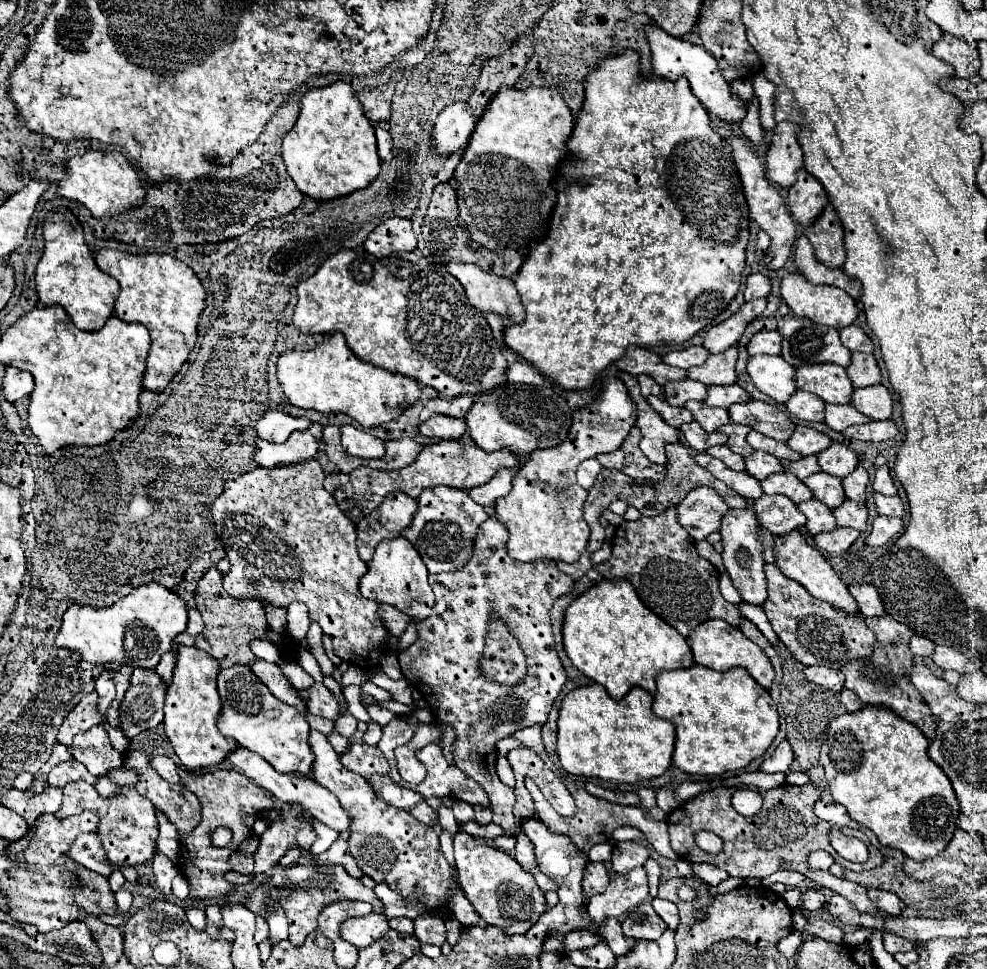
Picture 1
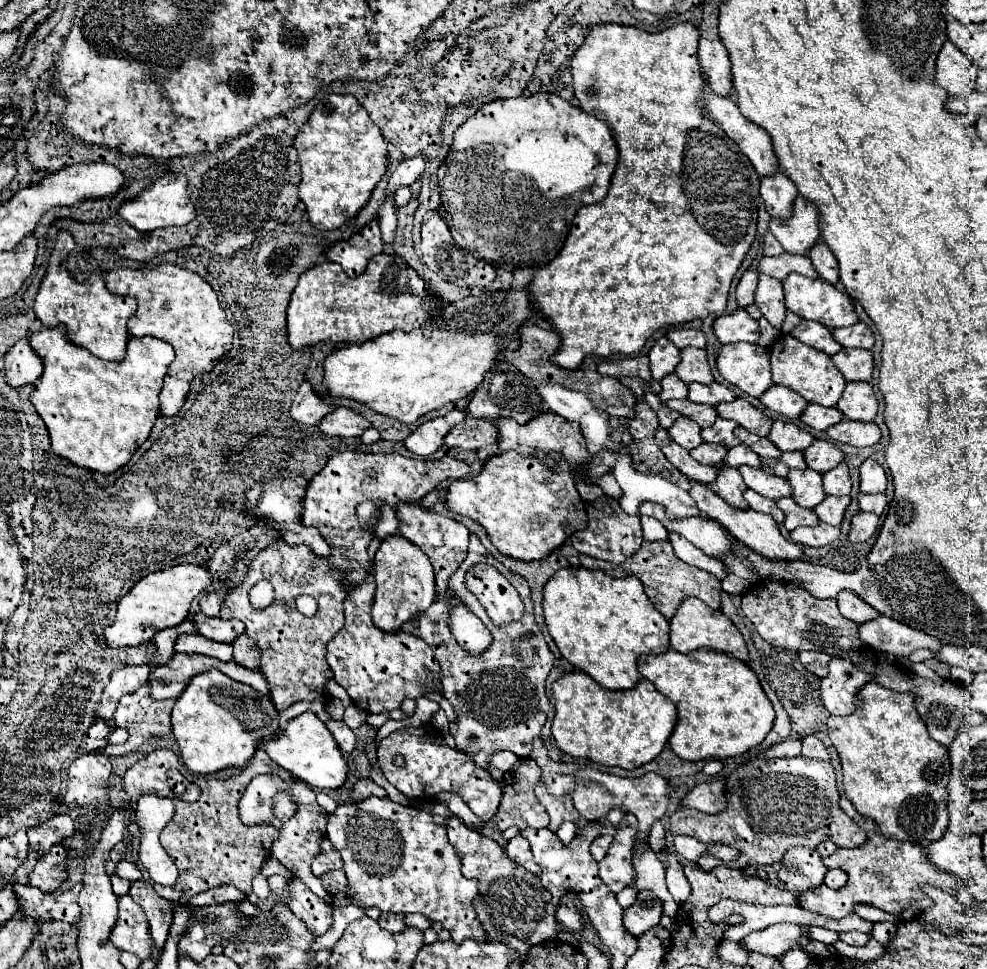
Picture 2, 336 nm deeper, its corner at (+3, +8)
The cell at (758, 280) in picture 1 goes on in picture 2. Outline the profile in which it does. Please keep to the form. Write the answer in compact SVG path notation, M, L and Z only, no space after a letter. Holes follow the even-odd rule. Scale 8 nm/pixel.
M746 269L738 287L736 287L736 301L740 307L748 307L754 303L756 287L758 287L758 273L752 269Z

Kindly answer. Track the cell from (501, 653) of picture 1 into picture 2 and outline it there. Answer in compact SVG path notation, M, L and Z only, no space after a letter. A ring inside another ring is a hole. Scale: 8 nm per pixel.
M478 563L466 575L466 587L472 591L488 617L500 627L518 621L524 615L524 603L510 581L492 565Z

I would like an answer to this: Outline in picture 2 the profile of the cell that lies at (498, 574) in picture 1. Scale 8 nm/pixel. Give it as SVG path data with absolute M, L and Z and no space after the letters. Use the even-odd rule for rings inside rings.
M472 533L468 557L452 575L448 583L448 595L446 597L436 595L434 603L430 605L428 611L424 611L424 615L404 623L400 629L420 637L432 647L434 659L440 665L442 695L450 701L450 705L456 711L456 723L450 723L450 733L456 739L456 749L468 753L468 757L484 771L490 771L490 759L496 751L518 747L520 749L518 755L522 755L524 745L532 745L534 737L540 735L540 729L546 723L546 715L550 707L544 683L554 667L554 655L548 649L542 631L536 627L528 581L522 575L516 575L514 571L508 571L504 565L500 565L492 553L482 553L482 549L476 547L484 547L484 545L476 537L476 533ZM474 563L490 563L498 567L500 573L516 587L516 591L520 593L526 605L526 613L520 621L510 623L506 627L496 627L486 615L486 611L482 611L482 605L478 605L476 597L464 587L464 575ZM454 603L464 603L468 611L480 617L484 625L490 629L492 645L488 647L488 651L480 655L468 655L456 643L456 639L452 639L448 621Z

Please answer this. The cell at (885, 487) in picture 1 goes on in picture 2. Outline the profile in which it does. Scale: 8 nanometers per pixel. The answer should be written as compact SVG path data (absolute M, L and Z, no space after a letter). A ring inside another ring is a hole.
M866 459L860 467L860 491L862 493L882 493L886 491L886 473L882 465L874 459Z

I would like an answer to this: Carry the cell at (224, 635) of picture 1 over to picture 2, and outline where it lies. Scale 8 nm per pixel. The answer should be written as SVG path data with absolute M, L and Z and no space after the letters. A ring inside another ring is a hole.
M216 589L214 593L206 593L200 599L200 611L206 613L208 617L220 617L220 605L228 597L230 589Z

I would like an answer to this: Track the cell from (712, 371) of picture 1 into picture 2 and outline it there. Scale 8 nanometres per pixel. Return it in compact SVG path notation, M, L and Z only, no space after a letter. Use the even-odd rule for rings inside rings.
M684 347L682 349L682 361L676 367L676 375L684 381L684 383L712 383L712 371L710 371L710 363L708 363L708 353L704 349L694 349L694 347Z

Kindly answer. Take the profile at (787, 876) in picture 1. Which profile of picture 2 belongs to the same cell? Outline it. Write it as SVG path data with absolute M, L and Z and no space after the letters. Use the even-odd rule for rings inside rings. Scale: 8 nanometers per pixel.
M842 797L840 799L840 809L850 815L868 835L866 845L856 847L856 849L838 849L836 853L832 853L830 857L824 857L824 865L826 867L840 867L848 873L848 883L842 889L830 889L826 885L820 885L816 889L808 889L800 895L800 905L812 913L820 913L824 917L832 917L832 919L842 919L846 915L850 915L854 911L856 905L860 903L868 903L874 905L882 911L888 911L892 915L896 915L900 921L910 921L916 919L918 913L922 913L924 909L928 909L932 905L932 899L926 897L918 885L920 883L930 883L936 885L952 895L958 893L960 885L958 879L950 873L938 871L924 855L924 849L916 843L910 841L894 841L894 839L886 839L880 829L876 827L874 821L864 819L854 805Z

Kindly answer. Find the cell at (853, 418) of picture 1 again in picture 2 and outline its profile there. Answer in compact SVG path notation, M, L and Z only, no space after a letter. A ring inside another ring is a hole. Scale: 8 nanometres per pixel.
M808 405L802 413L802 421L814 429L828 429L830 425L836 425L844 415L836 407L822 407L822 405Z

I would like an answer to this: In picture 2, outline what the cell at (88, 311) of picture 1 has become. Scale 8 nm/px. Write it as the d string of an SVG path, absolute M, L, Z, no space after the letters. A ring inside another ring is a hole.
M60 231L50 255L48 271L34 303L34 313L42 325L54 327L58 323L64 323L72 343L86 347L100 359L120 361L124 359L126 343L130 337L126 321L134 311L136 299L110 293L104 285L104 273L100 271L90 251L78 245L70 231Z

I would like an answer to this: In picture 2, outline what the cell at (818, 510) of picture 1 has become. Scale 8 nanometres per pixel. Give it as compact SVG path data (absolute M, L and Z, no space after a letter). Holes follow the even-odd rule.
M782 497L776 503L786 513L784 527L788 531L794 531L796 527L802 527L802 525L818 525L820 523L820 519L814 513L814 509L802 509L792 497Z

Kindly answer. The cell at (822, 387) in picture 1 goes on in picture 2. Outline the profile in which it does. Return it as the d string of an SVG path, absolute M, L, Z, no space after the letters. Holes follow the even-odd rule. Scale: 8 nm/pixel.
M782 335L772 347L770 347L770 363L772 363L772 381L776 385L784 385L796 393L800 393L808 403L818 403L824 407L836 407L844 387L846 379L840 375L832 359L798 339L790 335Z

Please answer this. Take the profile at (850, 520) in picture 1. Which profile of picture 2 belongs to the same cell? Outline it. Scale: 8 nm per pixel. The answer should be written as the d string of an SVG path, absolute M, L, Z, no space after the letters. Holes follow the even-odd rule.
M830 495L814 511L820 517L820 521L840 527L842 519L844 519L844 511L848 505L850 505L850 497L832 497Z

